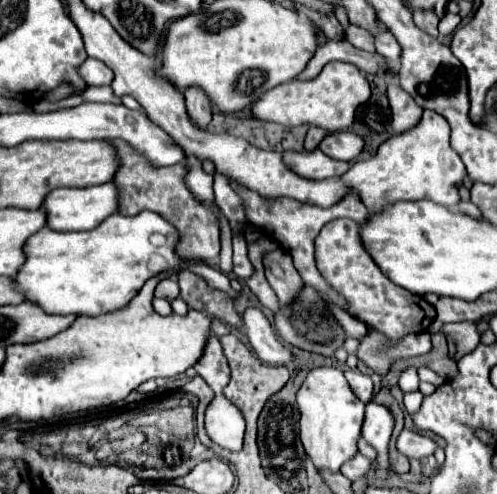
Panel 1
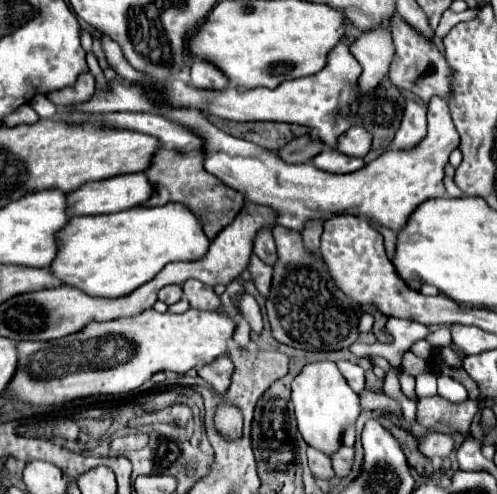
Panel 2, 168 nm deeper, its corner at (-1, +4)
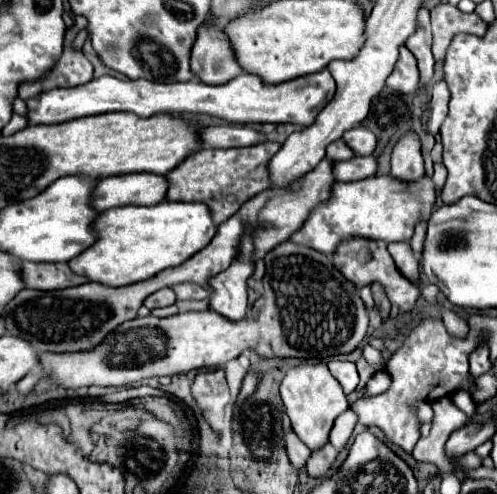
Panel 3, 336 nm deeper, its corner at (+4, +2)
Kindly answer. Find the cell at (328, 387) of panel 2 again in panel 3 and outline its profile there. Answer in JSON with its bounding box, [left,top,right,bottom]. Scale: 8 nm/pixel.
[282,362,348,448]

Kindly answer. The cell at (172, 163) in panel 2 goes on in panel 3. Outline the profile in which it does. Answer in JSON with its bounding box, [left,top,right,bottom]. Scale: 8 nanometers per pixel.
[166,142,280,224]

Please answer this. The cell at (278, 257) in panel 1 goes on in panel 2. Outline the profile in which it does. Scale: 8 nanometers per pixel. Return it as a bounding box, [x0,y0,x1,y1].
[253,230,277,264]

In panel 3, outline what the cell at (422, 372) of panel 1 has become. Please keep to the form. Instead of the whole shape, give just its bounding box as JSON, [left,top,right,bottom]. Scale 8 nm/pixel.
[452,390,476,416]

